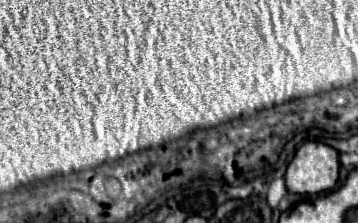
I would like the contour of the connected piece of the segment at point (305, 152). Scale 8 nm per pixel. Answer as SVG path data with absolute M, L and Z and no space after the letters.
M317 141L303 143L287 167L285 181L291 193L315 195L335 187L339 179L339 153Z

